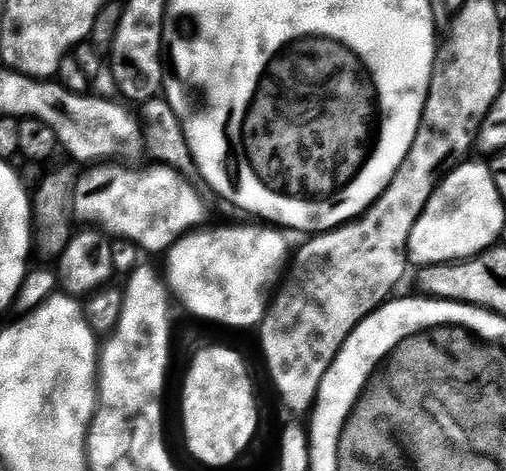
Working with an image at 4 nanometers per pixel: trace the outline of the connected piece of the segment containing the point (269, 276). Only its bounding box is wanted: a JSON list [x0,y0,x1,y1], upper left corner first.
[177,222,289,328]

